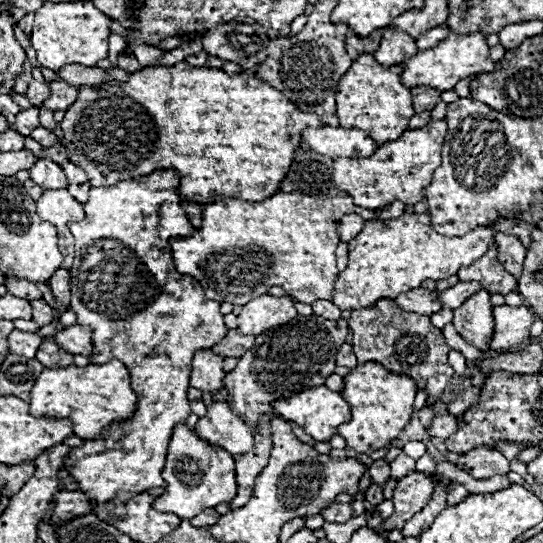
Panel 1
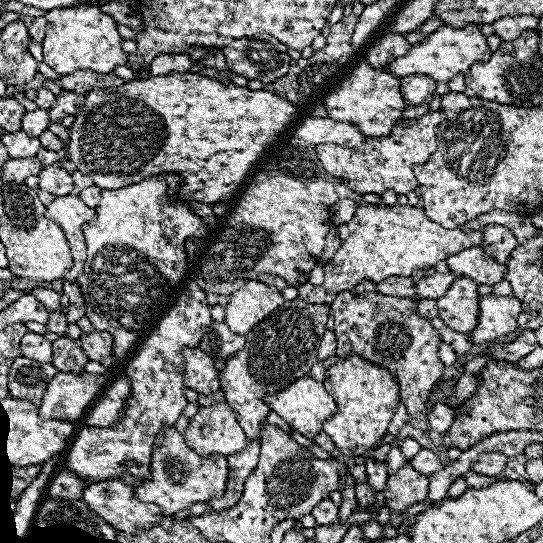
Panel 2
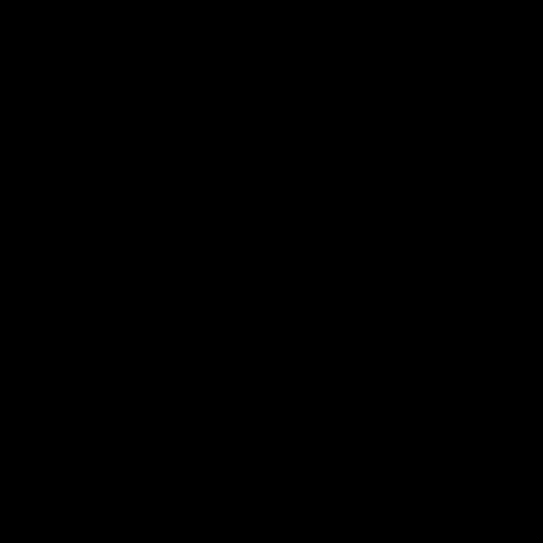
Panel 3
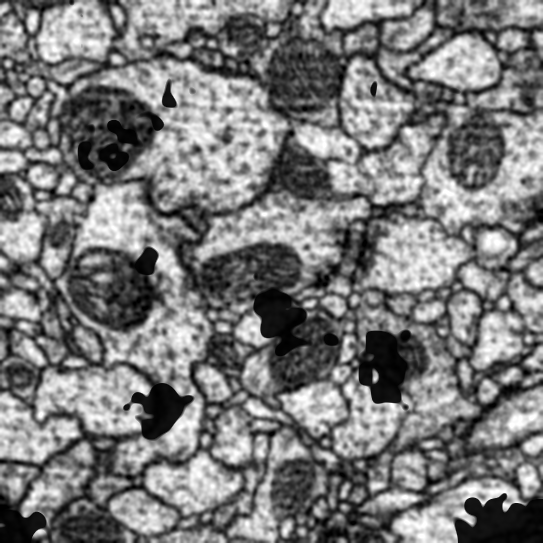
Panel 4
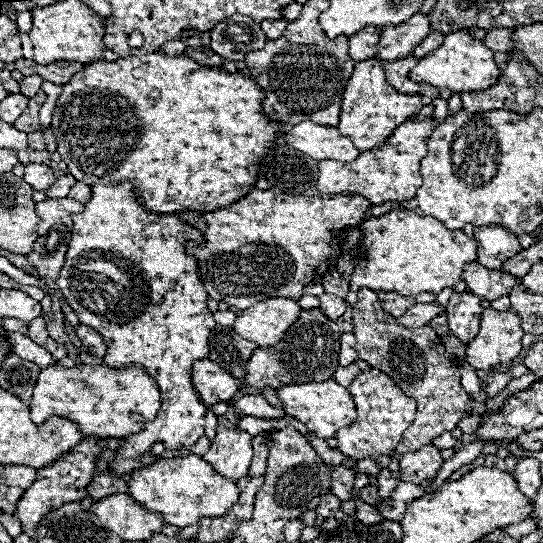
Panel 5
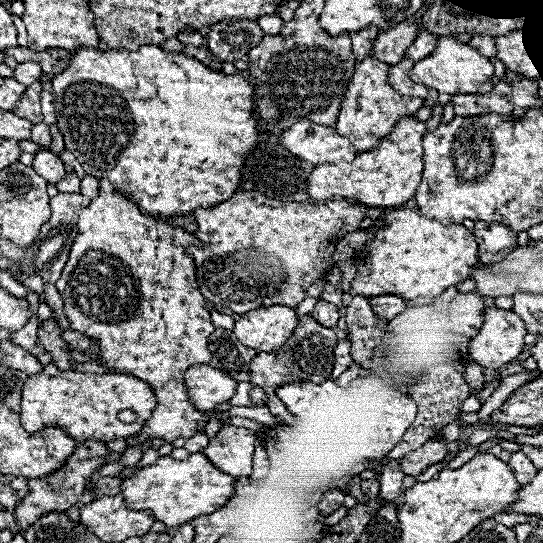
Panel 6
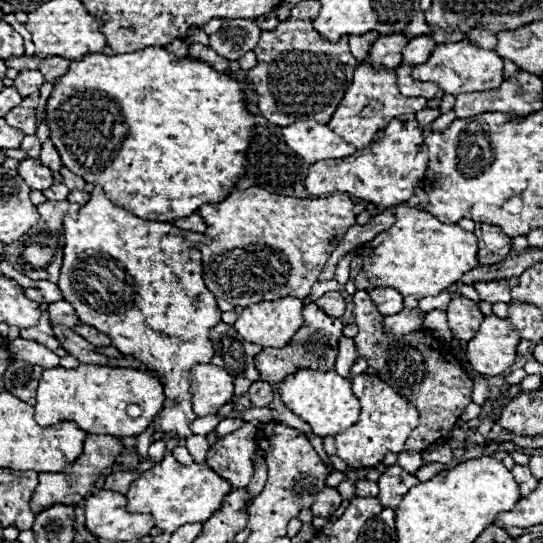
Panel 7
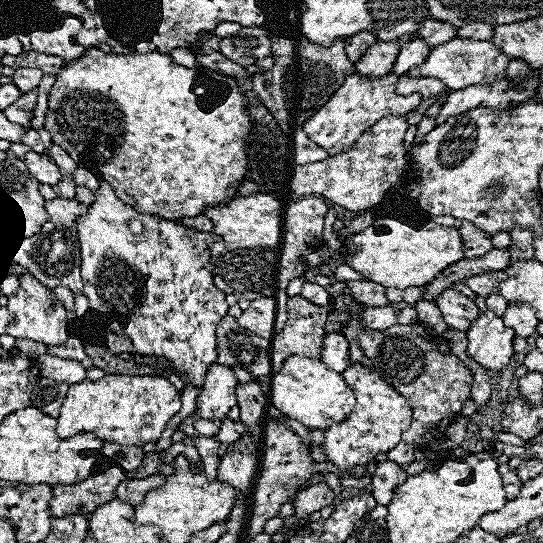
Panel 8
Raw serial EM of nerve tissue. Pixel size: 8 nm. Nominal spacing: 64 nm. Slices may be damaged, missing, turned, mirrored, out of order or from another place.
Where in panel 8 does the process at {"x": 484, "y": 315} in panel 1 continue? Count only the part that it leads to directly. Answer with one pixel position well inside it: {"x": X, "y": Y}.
{"x": 458, "y": 309}

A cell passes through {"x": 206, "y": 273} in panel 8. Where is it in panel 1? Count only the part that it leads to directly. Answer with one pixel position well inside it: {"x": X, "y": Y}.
{"x": 124, "y": 285}

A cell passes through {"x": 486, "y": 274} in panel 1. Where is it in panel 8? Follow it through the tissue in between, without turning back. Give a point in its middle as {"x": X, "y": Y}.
{"x": 482, "y": 284}

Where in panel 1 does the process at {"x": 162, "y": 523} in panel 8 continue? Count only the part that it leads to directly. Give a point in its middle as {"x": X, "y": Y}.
{"x": 198, "y": 478}

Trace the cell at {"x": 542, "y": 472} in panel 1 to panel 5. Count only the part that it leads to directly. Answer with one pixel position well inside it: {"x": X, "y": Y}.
{"x": 529, "y": 479}

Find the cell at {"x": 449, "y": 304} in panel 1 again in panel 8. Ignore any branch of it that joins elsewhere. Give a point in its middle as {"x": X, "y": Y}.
{"x": 377, "y": 320}

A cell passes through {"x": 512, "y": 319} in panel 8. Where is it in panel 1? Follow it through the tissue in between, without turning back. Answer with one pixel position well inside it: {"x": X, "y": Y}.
{"x": 542, "y": 285}

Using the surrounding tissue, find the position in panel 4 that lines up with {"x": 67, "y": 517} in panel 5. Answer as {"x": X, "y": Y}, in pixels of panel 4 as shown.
{"x": 75, "y": 514}

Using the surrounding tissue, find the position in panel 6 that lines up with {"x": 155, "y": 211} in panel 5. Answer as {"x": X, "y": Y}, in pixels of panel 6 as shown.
{"x": 153, "y": 210}

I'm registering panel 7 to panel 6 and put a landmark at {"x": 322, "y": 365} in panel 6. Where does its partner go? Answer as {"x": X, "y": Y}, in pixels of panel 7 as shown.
{"x": 326, "y": 359}

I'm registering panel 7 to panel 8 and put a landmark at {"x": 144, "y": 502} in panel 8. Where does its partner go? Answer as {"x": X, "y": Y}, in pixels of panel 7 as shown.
{"x": 132, "y": 492}

